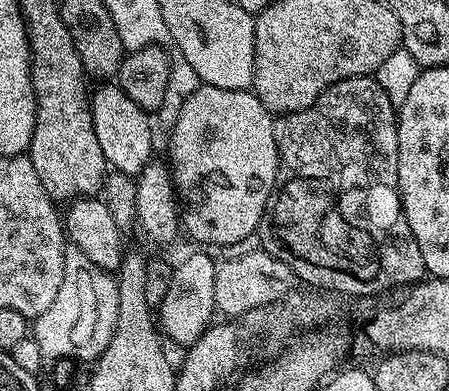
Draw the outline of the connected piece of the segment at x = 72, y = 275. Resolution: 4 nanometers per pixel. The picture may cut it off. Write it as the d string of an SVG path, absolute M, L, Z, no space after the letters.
M66 247L63 282L55 302L44 314L36 317L31 328L31 339L39 342L39 350L46 361L49 360L89 360L96 361L111 342L117 325L119 294L117 281L104 272L87 254L77 248Z

